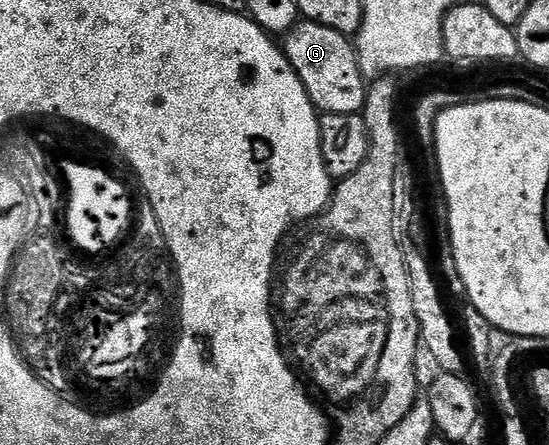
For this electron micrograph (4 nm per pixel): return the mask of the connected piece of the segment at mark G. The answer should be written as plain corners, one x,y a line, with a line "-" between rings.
302,20
285,35
284,53
322,114
357,114
365,107
368,82
362,77
355,43
347,35
319,22

